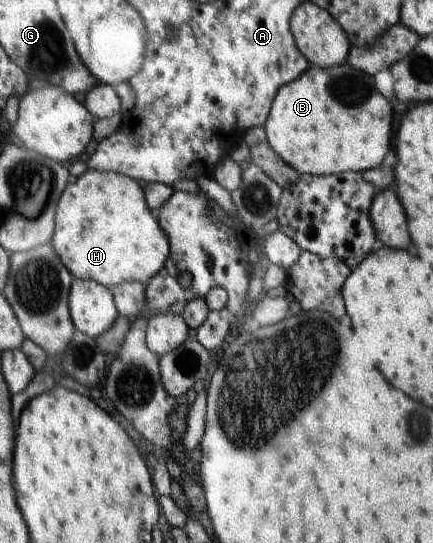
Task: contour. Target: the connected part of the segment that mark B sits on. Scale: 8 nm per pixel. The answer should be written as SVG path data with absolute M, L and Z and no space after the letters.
M348 62L329 68L321 68L318 66L310 66L308 71L294 79L293 82L287 83L280 87L273 99L268 119L264 126L267 142L271 148L290 166L300 174L312 174L315 176L325 176L326 174L340 174L344 172L360 172L377 168L384 165L384 155L390 149L390 119L392 119L391 103L376 89L374 78L365 73L365 71L353 68Z

